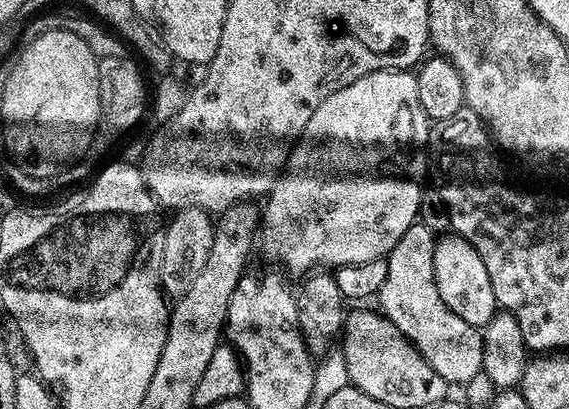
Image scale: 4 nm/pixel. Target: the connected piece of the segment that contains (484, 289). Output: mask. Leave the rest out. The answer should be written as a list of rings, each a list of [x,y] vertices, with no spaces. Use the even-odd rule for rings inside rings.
[[[457,236],[439,237],[434,243],[434,271],[440,300],[444,300],[444,304],[464,320],[464,324],[485,328],[499,313],[496,292],[492,292],[492,280],[488,280],[488,268],[484,268],[484,262],[468,240]]]

